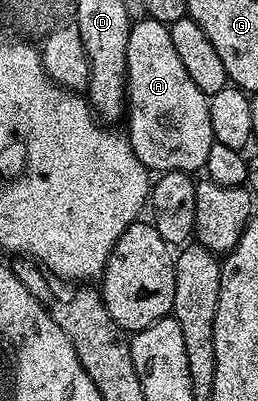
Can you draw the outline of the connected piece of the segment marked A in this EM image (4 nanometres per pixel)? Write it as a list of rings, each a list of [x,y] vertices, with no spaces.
[[[141,18],[130,27],[127,38],[125,78],[127,81],[127,121],[129,120],[127,139],[142,166],[148,168],[153,174],[200,173],[207,162],[207,153],[211,151],[211,146],[215,142],[209,117],[209,102],[199,90],[199,86],[191,82],[191,77],[187,74],[183,62],[179,62],[179,53],[175,51],[175,45],[171,42],[169,25],[158,20]]]

